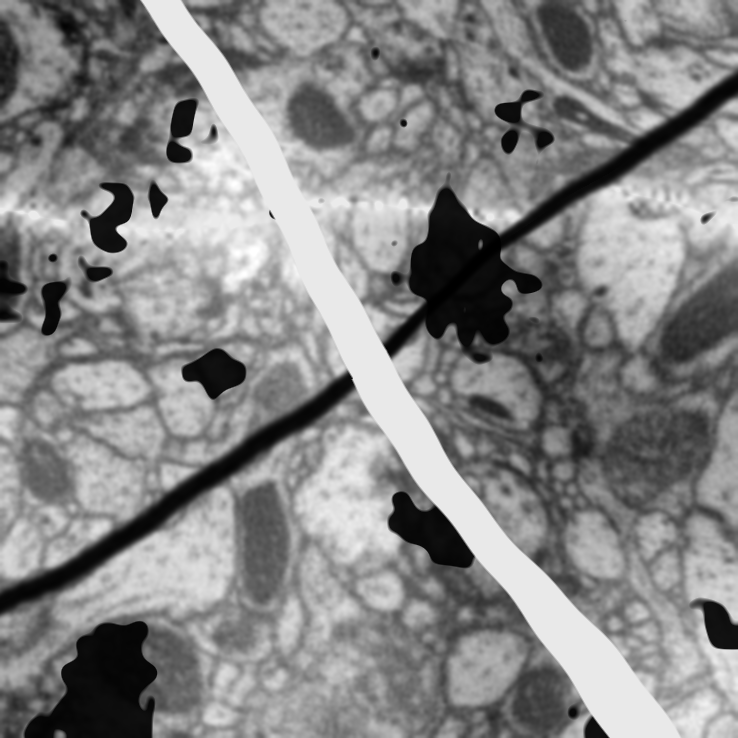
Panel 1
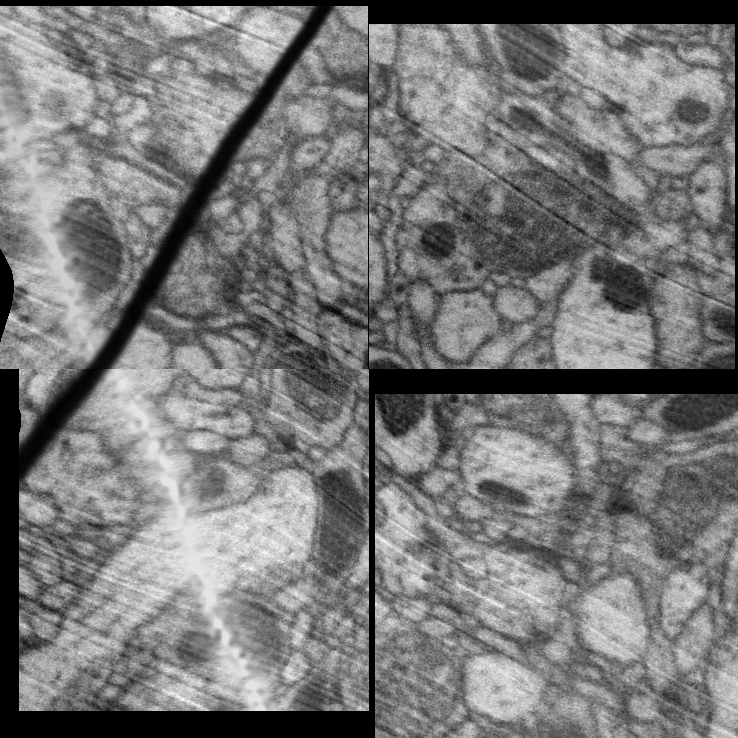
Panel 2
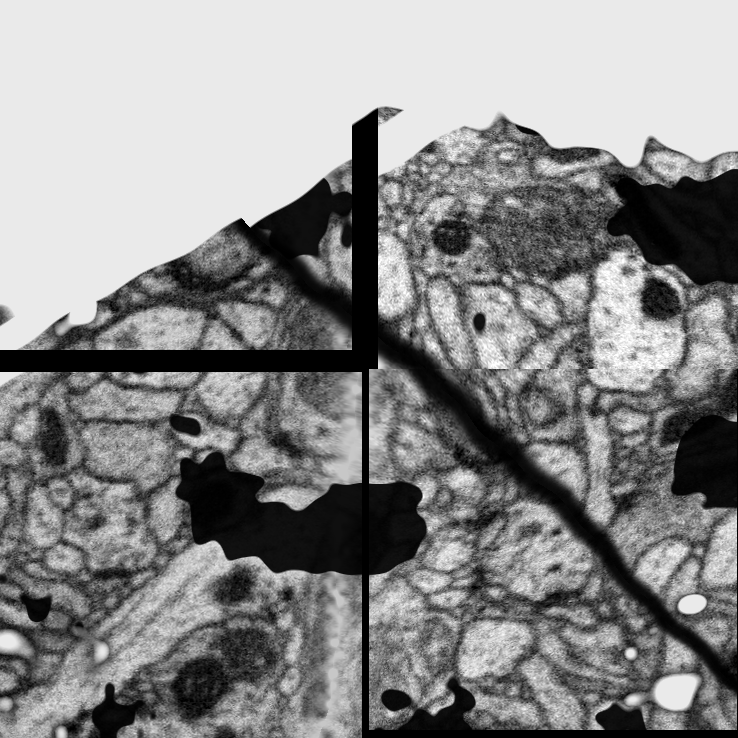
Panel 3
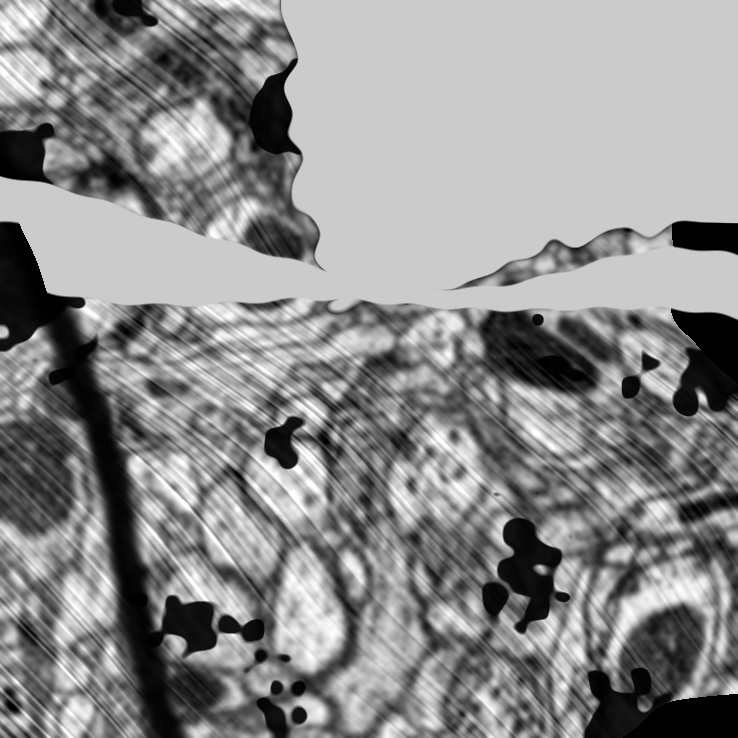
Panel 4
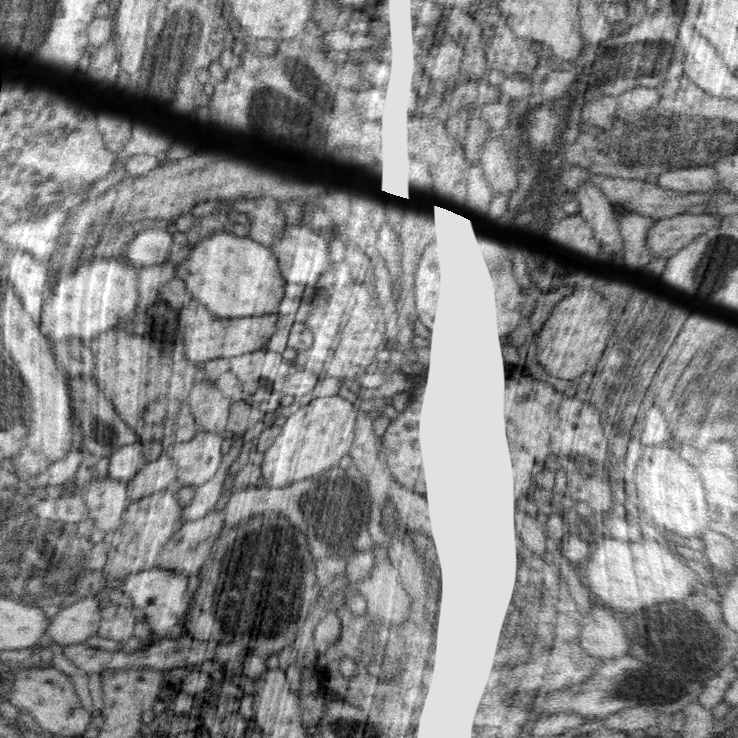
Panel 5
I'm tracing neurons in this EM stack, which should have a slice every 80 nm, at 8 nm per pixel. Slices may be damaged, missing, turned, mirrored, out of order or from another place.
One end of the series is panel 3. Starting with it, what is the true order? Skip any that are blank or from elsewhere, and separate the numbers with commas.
3, 2, 1, 4, 5

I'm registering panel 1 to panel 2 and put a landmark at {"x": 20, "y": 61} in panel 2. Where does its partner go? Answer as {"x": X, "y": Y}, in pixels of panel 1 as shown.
{"x": 18, "y": 37}

